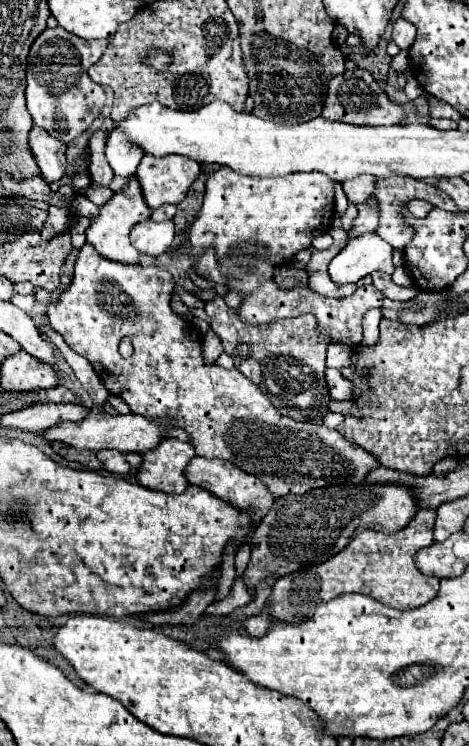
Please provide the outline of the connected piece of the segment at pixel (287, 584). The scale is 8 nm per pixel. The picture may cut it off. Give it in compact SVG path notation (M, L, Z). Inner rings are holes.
M423 507L413 517L413 521L401 531L387 535L375 529L367 529L355 535L343 551L327 559L325 563L279 577L269 597L273 607L273 619L301 623L313 615L315 601L325 603L341 593L363 593L395 609L411 609L423 605L425 601L435 597L439 579L423 575L415 565L415 555L419 549L429 547L433 543L435 517L437 509Z

